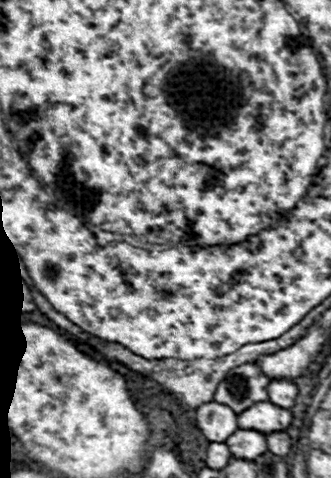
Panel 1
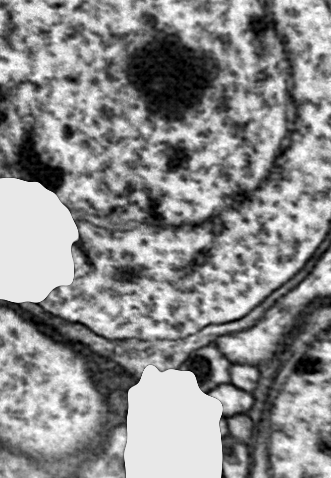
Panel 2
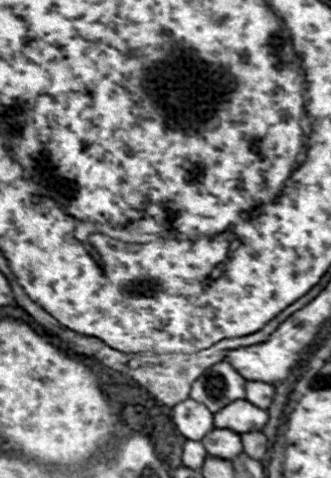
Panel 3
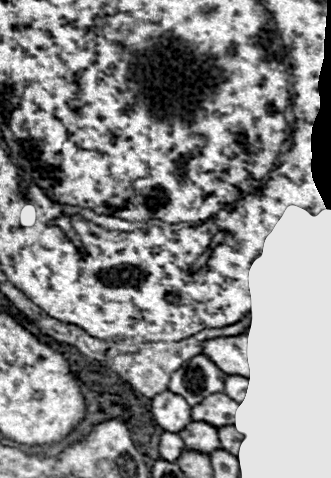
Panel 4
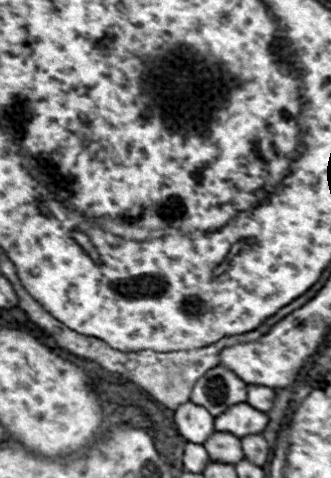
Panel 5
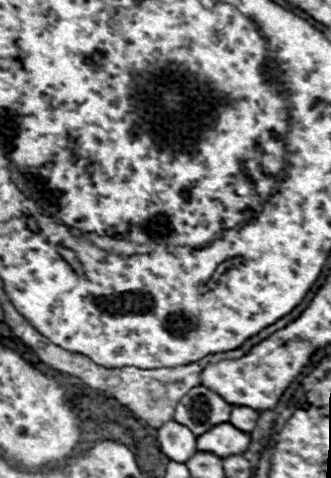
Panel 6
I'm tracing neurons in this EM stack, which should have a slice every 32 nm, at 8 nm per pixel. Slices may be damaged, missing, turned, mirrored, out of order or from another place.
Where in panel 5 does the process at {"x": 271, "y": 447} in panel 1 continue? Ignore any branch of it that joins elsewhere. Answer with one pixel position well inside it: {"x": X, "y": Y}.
{"x": 255, "y": 447}

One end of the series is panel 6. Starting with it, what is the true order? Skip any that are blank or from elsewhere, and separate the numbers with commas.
6, 5, 4, 3, 2, 1

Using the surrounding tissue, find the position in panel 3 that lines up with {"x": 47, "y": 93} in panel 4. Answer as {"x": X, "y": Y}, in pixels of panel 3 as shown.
{"x": 60, "y": 106}

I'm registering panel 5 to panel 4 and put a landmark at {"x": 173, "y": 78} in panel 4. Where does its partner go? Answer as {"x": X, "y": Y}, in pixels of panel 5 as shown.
{"x": 186, "y": 88}

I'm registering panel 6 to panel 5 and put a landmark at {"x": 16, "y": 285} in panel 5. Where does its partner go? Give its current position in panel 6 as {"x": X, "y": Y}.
{"x": 1, "y": 299}

